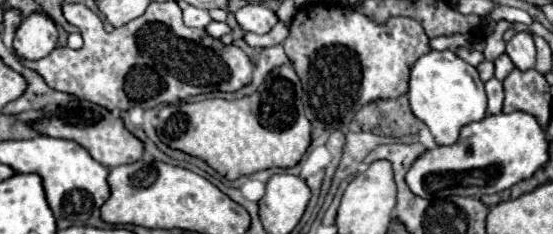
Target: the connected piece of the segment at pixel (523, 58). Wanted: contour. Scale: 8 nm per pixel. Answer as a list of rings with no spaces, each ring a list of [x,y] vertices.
[[[518,31],[508,43],[506,43],[506,55],[512,59],[512,63],[520,69],[532,69],[534,61],[536,61],[536,47],[534,47],[534,39],[530,33],[526,31]]]

